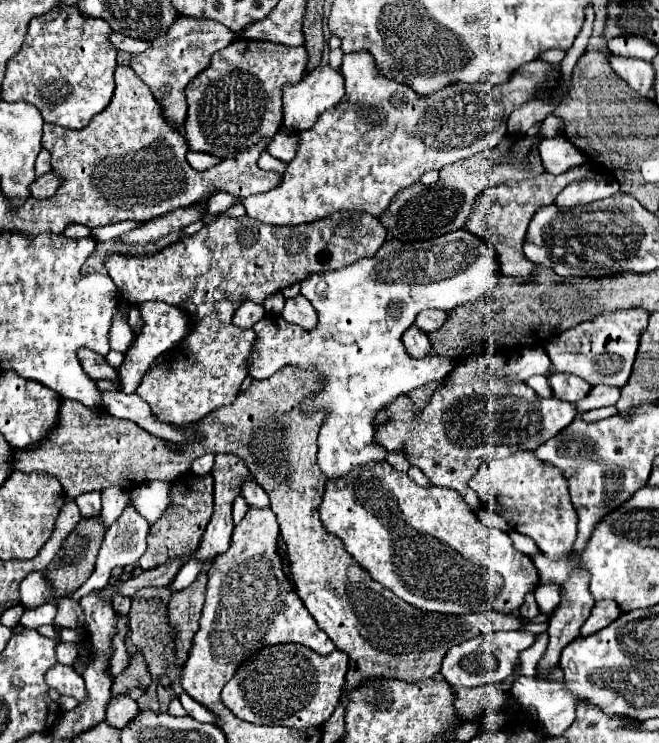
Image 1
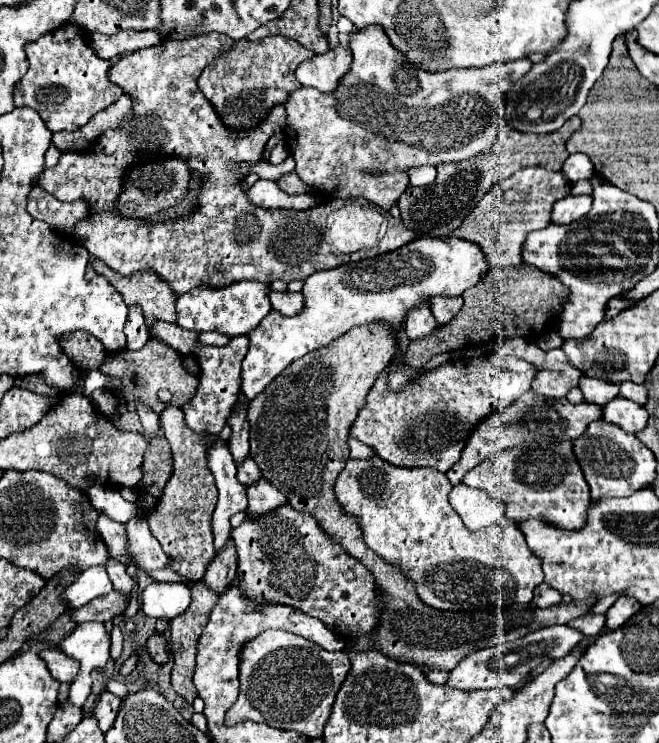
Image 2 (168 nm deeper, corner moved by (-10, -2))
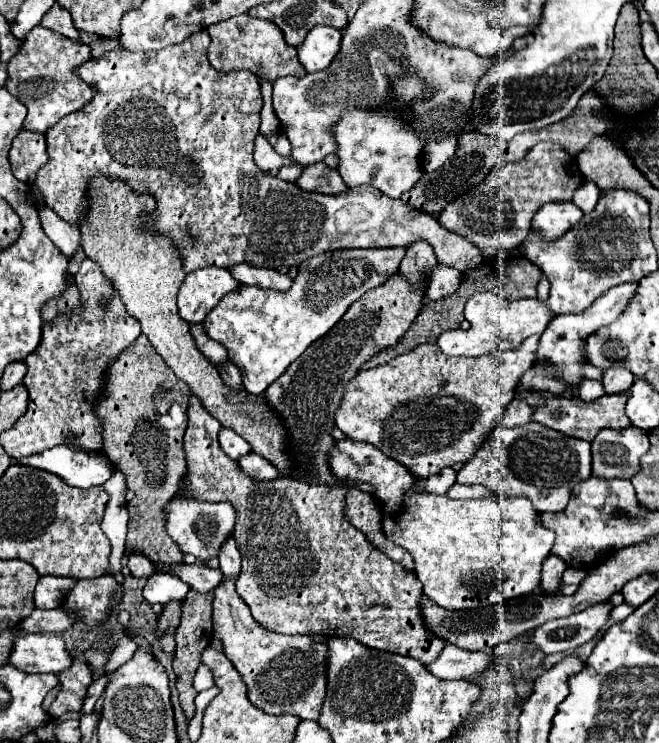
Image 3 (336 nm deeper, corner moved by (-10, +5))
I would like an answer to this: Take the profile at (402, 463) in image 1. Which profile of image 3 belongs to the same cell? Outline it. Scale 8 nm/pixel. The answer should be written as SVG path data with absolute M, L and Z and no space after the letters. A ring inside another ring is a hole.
M532 337L516 351L494 351L480 357L448 357L434 343L418 345L376 369L360 371L360 375L346 385L336 411L336 427L352 441L364 441L378 447L384 455L402 463L416 479L434 475L454 463L464 463L486 441L488 433L496 427L498 417L512 401L512 387L516 387L522 373L528 371L536 343L538 337Z

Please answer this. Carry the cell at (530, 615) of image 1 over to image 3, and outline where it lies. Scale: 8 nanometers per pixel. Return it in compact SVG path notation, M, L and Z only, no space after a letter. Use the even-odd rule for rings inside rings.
M550 555L544 561L544 567L542 567L542 587L544 589L556 589L558 587L560 575L566 569L566 563L562 563L562 561L564 559L560 559L558 555Z

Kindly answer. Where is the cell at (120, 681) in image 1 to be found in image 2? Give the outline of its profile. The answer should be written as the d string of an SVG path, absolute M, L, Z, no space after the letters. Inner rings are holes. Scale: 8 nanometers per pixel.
M152 634L146 642L148 654L154 664L166 664L168 662L168 650L166 650L166 638L162 634Z

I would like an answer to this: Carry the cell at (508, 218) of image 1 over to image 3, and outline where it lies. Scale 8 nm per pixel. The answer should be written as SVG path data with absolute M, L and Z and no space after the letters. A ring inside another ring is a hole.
M540 141L522 161L498 163L482 183L452 201L438 219L442 227L462 235L476 245L482 255L490 257L520 245L530 233L532 215L536 215L544 203L572 201L574 191L580 185L582 173L578 171L574 157L560 143Z

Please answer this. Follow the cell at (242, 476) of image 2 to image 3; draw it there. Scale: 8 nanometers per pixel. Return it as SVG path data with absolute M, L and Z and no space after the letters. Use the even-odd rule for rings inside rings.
M220 429L218 439L220 439L222 451L224 451L230 459L234 459L234 461L238 461L240 455L248 455L248 453L252 451L252 449L248 447L248 443L246 443L238 433L234 433L232 429Z

